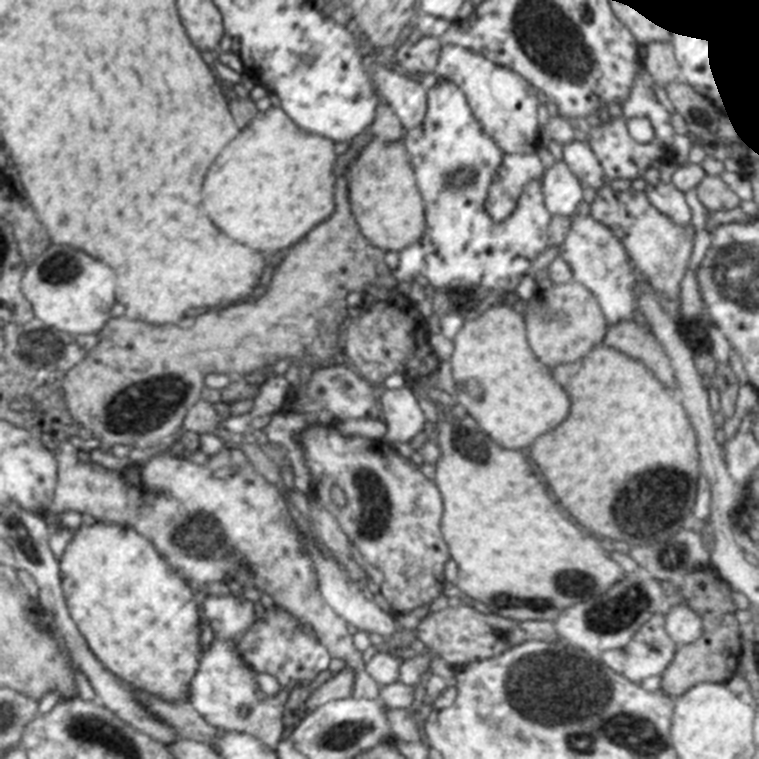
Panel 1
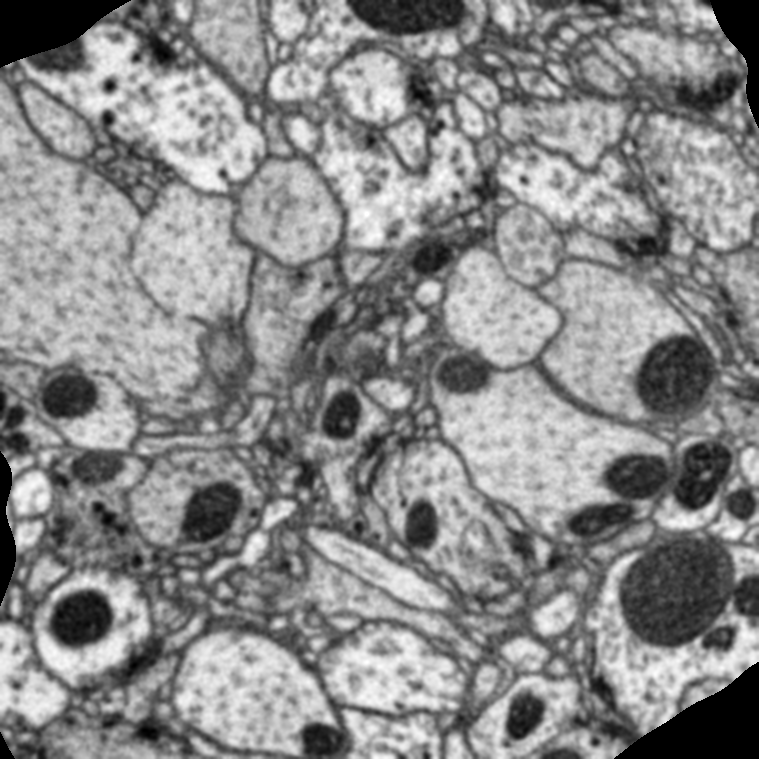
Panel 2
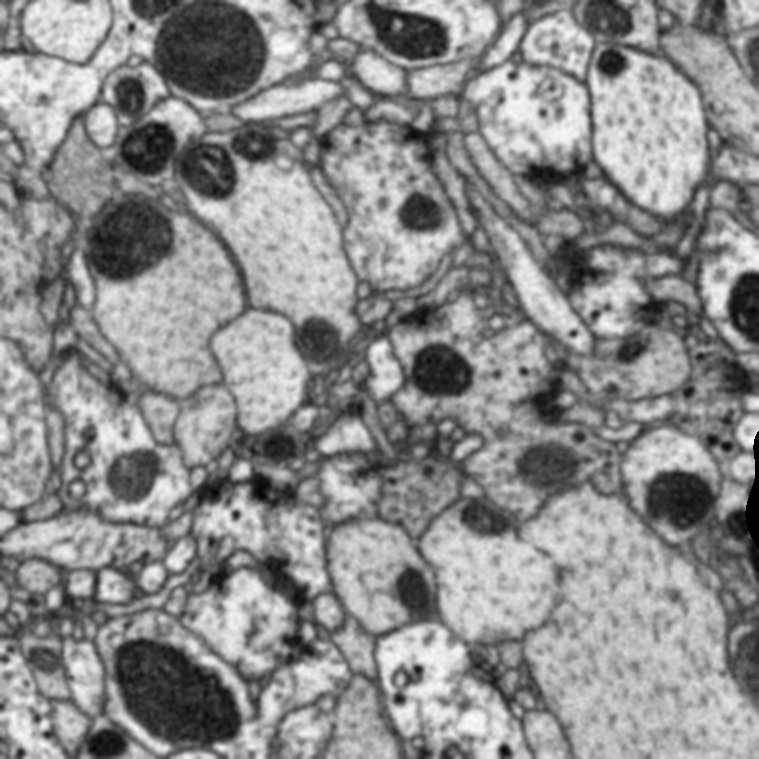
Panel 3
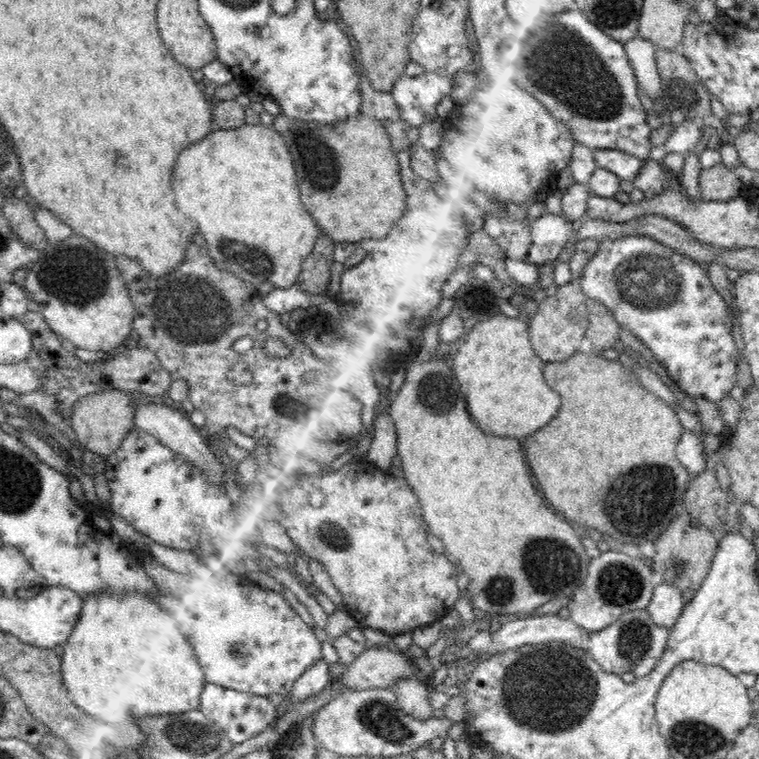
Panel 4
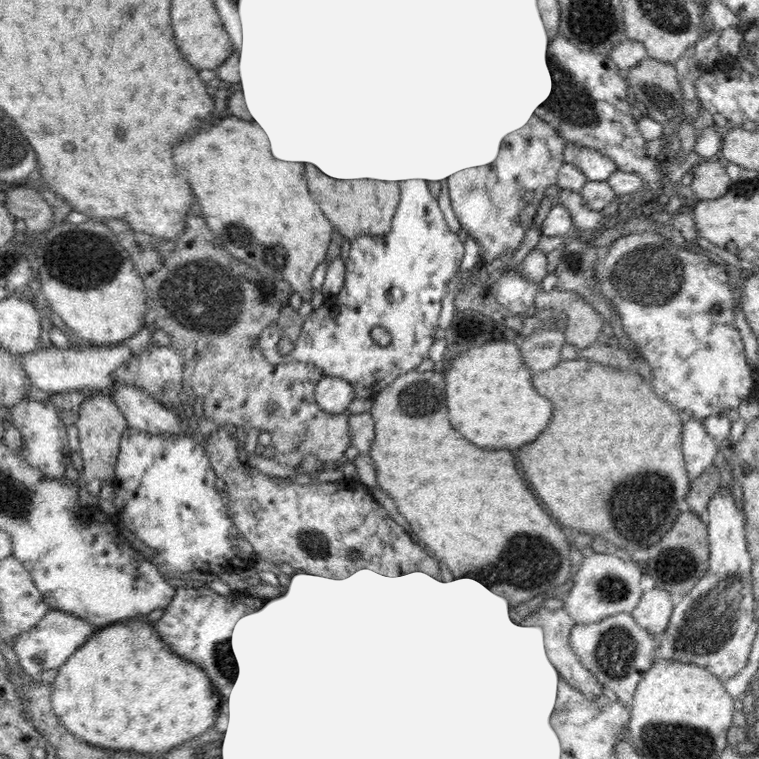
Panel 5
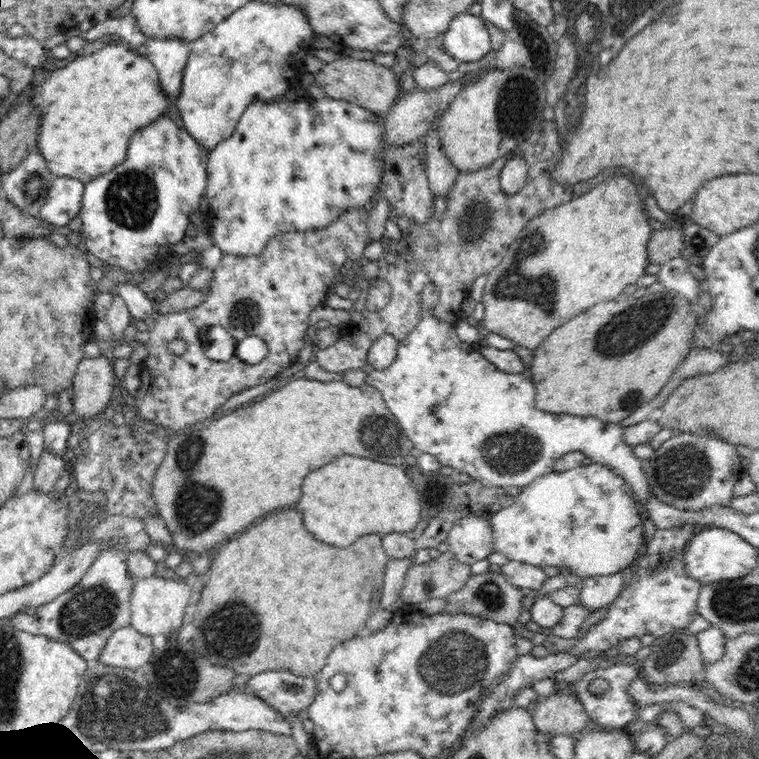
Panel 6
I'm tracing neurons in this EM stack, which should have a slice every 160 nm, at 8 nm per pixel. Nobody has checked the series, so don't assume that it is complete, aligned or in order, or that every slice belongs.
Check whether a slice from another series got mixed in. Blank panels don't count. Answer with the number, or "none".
none

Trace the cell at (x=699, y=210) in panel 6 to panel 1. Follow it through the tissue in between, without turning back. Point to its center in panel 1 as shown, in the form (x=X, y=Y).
(x=204, y=24)

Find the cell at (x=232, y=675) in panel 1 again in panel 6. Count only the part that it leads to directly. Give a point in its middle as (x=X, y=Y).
(x=62, y=204)

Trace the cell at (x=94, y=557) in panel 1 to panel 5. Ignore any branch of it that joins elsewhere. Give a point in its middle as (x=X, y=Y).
(x=115, y=689)

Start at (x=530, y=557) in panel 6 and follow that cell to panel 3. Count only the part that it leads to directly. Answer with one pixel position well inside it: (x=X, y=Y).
(x=251, y=625)

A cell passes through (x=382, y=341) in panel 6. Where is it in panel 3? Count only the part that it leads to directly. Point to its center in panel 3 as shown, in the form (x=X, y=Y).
(x=385, y=376)

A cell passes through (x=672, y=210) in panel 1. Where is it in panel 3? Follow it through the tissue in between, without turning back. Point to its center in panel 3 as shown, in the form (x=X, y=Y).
(x=110, y=587)

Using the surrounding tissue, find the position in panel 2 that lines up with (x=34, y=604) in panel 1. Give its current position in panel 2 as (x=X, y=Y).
(x=156, y=728)

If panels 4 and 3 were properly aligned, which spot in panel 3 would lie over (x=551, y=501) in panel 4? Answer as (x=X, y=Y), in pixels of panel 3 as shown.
(x=221, y=237)

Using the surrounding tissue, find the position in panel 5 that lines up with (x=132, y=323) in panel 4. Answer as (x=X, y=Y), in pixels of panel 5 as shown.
(x=137, y=309)

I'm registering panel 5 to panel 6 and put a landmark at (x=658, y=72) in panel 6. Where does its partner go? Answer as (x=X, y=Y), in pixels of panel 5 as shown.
(x=62, y=104)

